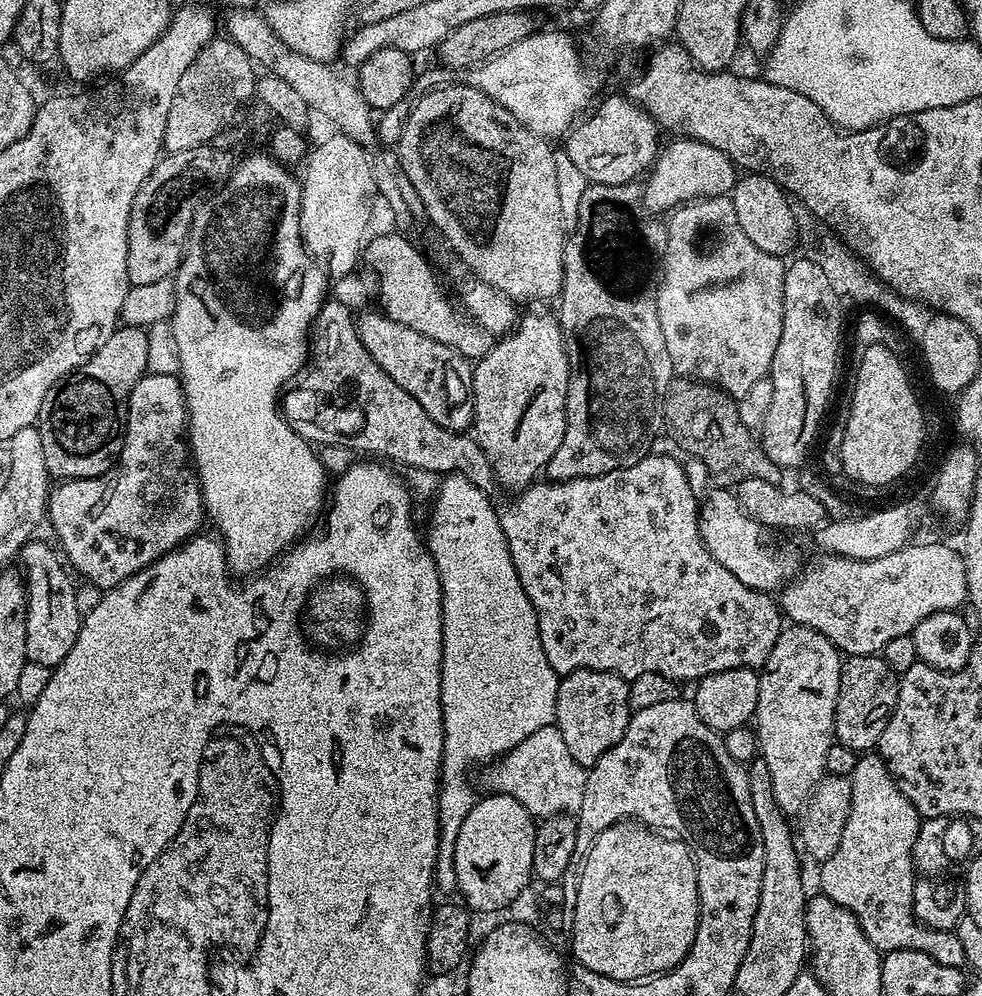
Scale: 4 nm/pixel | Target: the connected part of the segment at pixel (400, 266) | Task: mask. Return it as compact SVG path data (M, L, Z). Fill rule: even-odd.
M391 231L385 236L373 235L362 252L363 263L368 263L380 279L379 307L384 315L402 326L410 326L410 330L418 330L418 334L426 334L426 338L434 338L434 342L442 342L442 346L450 346L450 350L458 350L469 362L483 358L492 348L493 333L458 310L454 300L452 305L427 258L407 240L407 235Z

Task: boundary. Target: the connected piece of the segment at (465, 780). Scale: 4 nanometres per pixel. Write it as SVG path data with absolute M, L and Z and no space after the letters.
M449 471L439 481L434 496L436 505L432 508L432 521L426 532L426 547L438 570L440 589L442 590L442 726L444 727L444 762L440 770L440 795L438 800L438 816L440 818L440 849L436 855L436 886L441 893L457 891L456 875L454 874L454 842L458 842L458 830L462 830L462 822L466 822L466 814L475 806L478 793L472 789L472 780L468 775L475 764L487 765L498 756L505 756L518 742L525 740L534 730L553 723L556 719L556 699L561 677L550 666L546 658L546 650L542 650L542 638L538 630L538 618L526 590L522 590L522 582L518 582L518 570L514 570L514 562L510 558L510 546L506 542L506 534L500 525L500 512L492 505L489 493L480 488L466 474Z

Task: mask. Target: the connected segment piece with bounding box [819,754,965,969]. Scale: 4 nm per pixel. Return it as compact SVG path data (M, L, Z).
M878 754L859 757L850 777L850 814L842 826L842 842L828 860L819 865L819 891L838 906L855 916L866 938L880 953L894 950L918 950L930 954L942 966L963 969L962 942L955 931L939 932L927 928L916 919L912 909L912 895L917 877L914 875L912 851L922 827L918 810L898 790L890 770Z

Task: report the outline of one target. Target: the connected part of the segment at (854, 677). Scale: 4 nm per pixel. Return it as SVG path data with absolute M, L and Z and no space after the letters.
M883 655L849 656L840 665L840 689L836 703L835 743L846 746L858 754L875 749L882 730L898 702L897 673L893 672Z

